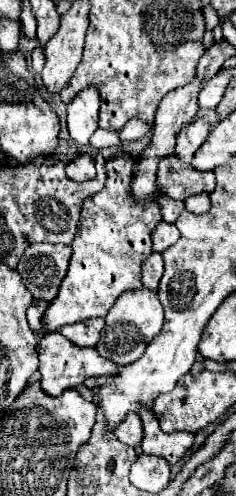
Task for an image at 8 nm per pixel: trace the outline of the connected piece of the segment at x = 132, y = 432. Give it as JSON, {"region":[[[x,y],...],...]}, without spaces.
{"region":[[[128,414],[128,418],[124,418],[124,422],[120,422],[120,426],[116,426],[114,430],[116,438],[128,446],[140,446],[142,440],[142,420],[138,414]]]}

